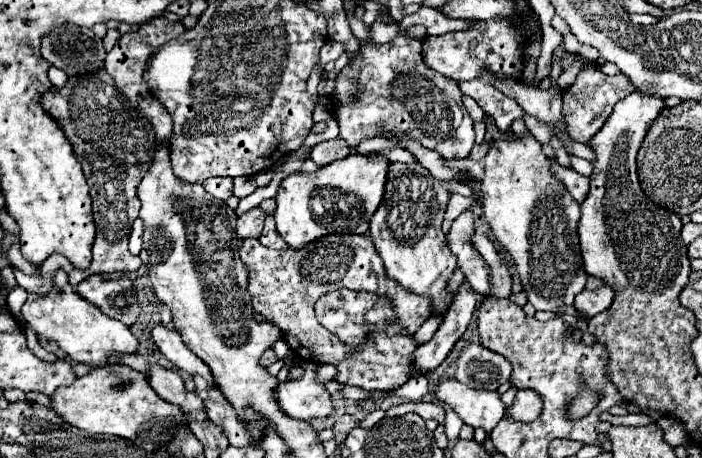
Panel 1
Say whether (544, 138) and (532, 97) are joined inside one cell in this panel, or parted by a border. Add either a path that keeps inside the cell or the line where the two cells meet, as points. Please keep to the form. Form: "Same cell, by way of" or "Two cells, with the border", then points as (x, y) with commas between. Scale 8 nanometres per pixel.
Two cells, with the border (526, 115), (534, 116), (535, 118), (539, 118), (539, 120), (542, 120), (544, 123), (549, 124), (549, 126), (553, 129), (553, 132), (555, 134)

